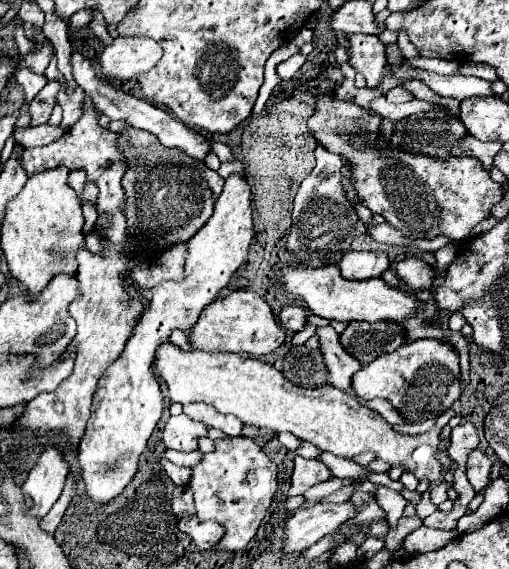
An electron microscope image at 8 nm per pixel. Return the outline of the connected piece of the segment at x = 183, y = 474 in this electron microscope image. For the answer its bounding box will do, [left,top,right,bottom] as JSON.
[160,458,190,487]

